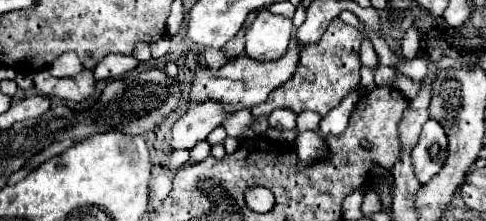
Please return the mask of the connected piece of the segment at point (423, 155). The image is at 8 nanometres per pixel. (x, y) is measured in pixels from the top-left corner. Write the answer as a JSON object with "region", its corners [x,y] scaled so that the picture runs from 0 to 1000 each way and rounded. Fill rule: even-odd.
{"region":[[[883,538],[870,566],[858,656],[846,674],[846,729],[862,828],[879,828],[895,783],[907,774],[907,756],[916,747],[916,701],[920,701],[916,593],[895,538]]]}

